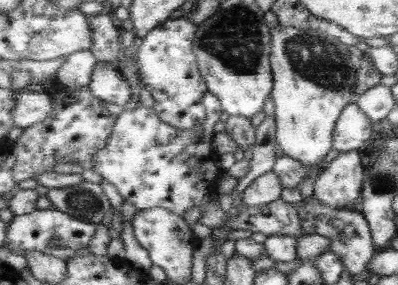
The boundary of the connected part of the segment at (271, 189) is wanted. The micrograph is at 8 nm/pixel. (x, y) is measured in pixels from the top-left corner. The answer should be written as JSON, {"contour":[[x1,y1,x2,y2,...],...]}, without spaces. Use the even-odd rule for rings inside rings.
{"contour":[[274,171,257,177,243,192,242,200,246,206,266,205,282,197,285,189]]}

